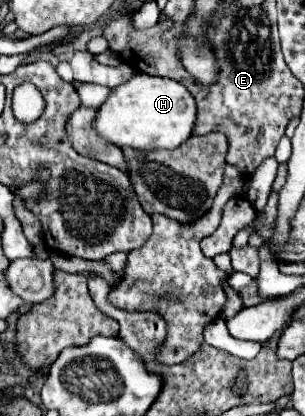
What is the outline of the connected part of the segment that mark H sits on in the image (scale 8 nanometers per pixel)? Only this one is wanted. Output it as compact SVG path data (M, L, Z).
M136 73L126 83L110 89L108 99L96 111L92 127L100 139L120 149L132 147L136 151L156 151L156 149L174 149L182 141L186 141L192 135L194 119L196 119L196 103L182 83L168 77L152 77L146 73Z

